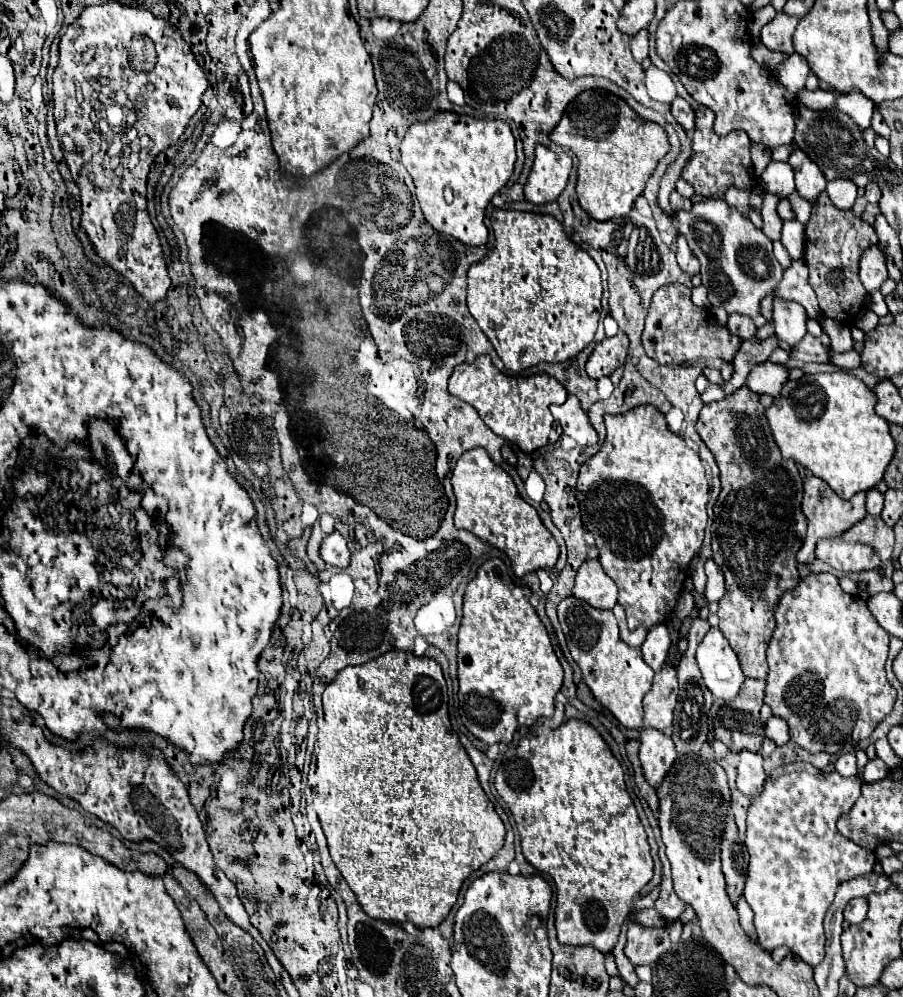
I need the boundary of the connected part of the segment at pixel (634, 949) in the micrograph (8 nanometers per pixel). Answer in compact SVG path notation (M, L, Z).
M630 923L626 937L628 941L624 953L632 965L652 965L662 953L670 949L666 927L640 927L636 923Z

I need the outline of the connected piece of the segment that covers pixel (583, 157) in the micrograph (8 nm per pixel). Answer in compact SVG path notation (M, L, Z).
M604 91L578 95L552 129L550 139L576 153L580 161L576 195L582 209L596 221L624 217L644 191L656 163L668 153L668 137L660 125L636 117L620 97Z

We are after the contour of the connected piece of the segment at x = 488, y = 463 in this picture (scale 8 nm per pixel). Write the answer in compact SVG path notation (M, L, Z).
M482 447L464 451L452 471L452 487L456 497L454 525L504 551L516 577L536 569L554 567L558 561L558 543L540 521L536 509L518 495L512 477L502 467L498 467Z

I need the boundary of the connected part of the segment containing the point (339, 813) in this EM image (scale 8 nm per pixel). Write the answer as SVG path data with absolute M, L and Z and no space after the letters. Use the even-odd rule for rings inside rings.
M390 651L384 653L378 659L372 659L370 663L364 663L360 667L346 667L342 669L336 679L324 689L322 693L322 703L324 703L324 725L318 731L318 741L316 741L316 781L312 787L314 793L314 809L318 813L322 831L328 839L328 849L332 855L334 865L354 891L360 907L372 917L380 919L386 923L394 925L404 925L404 923L414 923L416 927L438 927L444 917L450 913L452 905L458 899L458 891L464 883L464 879L480 869L484 863L488 863L504 845L506 829L498 813L494 811L492 801L486 797L486 793L480 787L476 769L466 755L464 747L460 745L458 737L452 733L450 719L448 719L448 693L446 693L446 681L442 675L442 669L436 661L428 657L416 657L410 651Z

